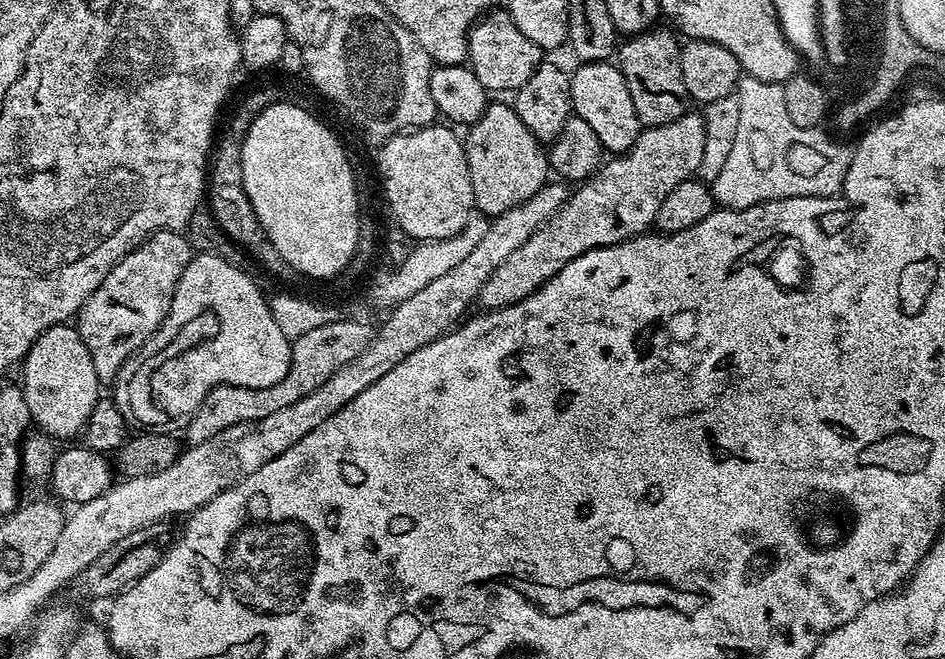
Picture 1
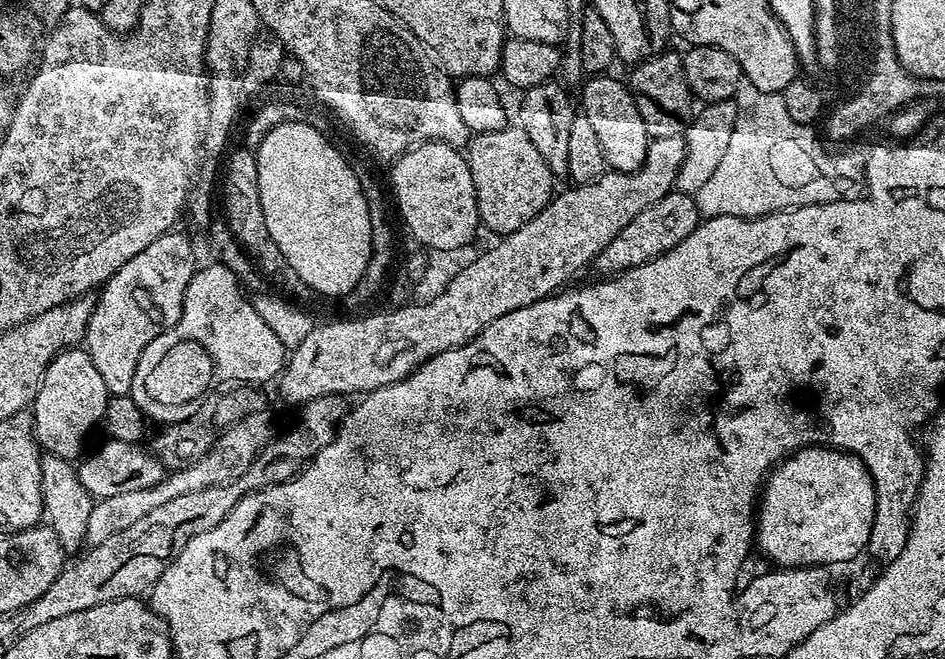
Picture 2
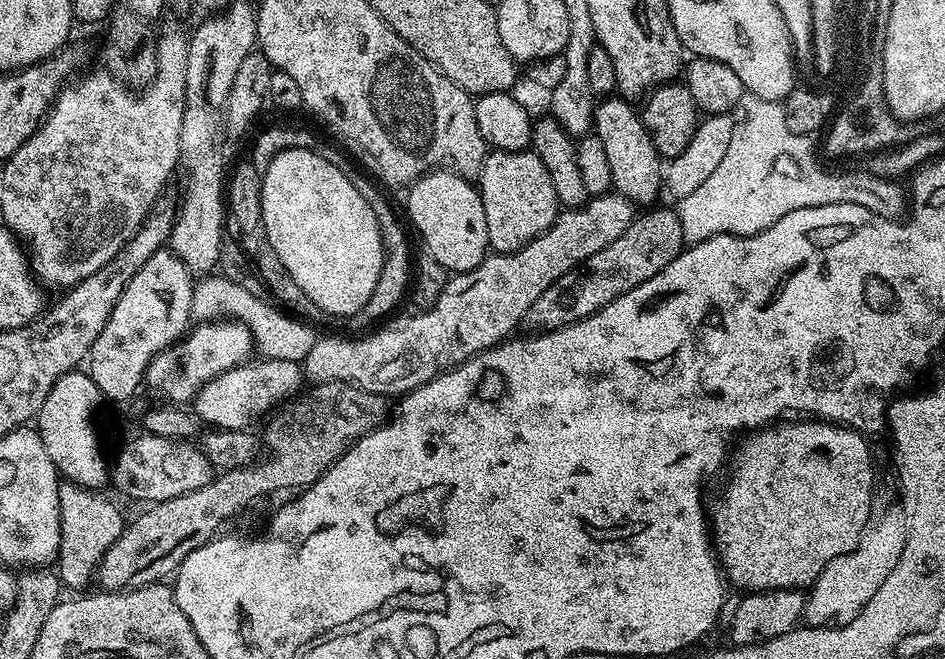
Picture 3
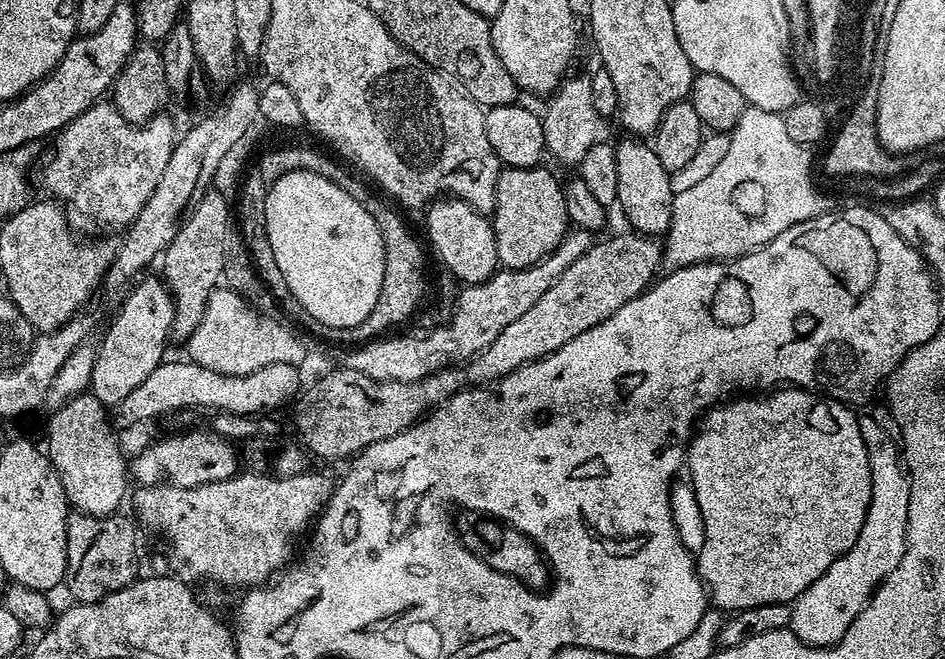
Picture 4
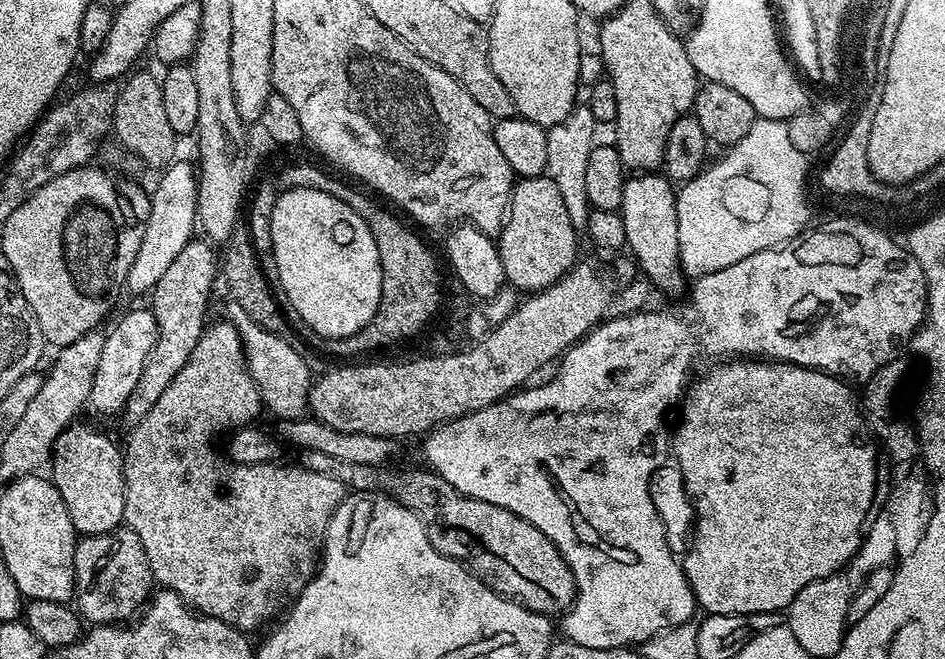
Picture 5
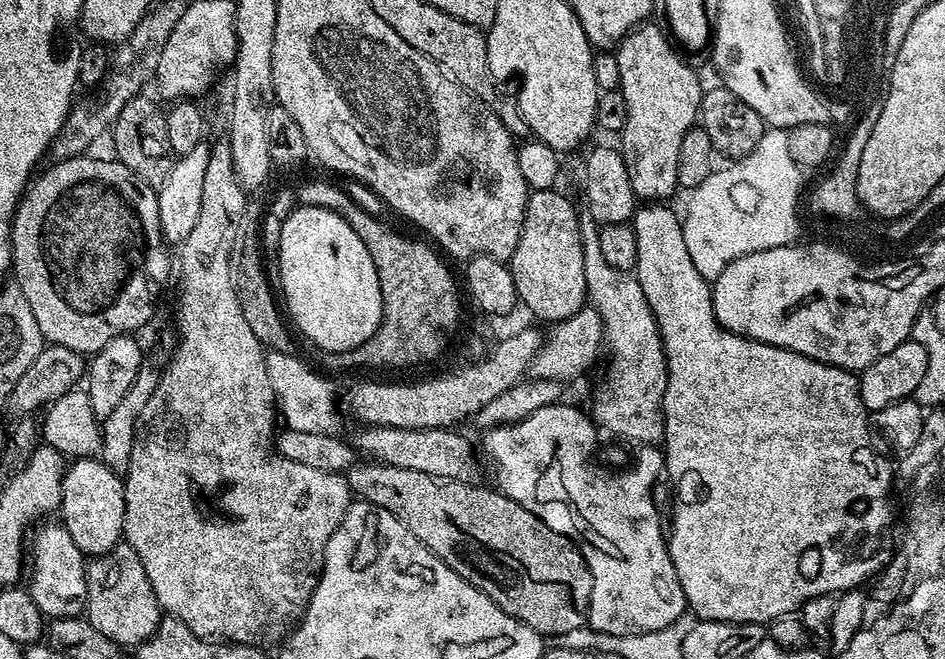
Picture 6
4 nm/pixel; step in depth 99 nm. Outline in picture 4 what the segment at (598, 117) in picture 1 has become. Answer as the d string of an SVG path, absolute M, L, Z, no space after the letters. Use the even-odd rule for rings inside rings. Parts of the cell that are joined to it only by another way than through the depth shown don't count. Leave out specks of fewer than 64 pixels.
M624 138L621 144L615 145L616 161L618 162L618 208L624 211L624 216L629 220L635 231L657 238L663 237L668 231L672 221L672 197L674 195L671 186L671 175L658 162L658 154L651 143L640 138Z

